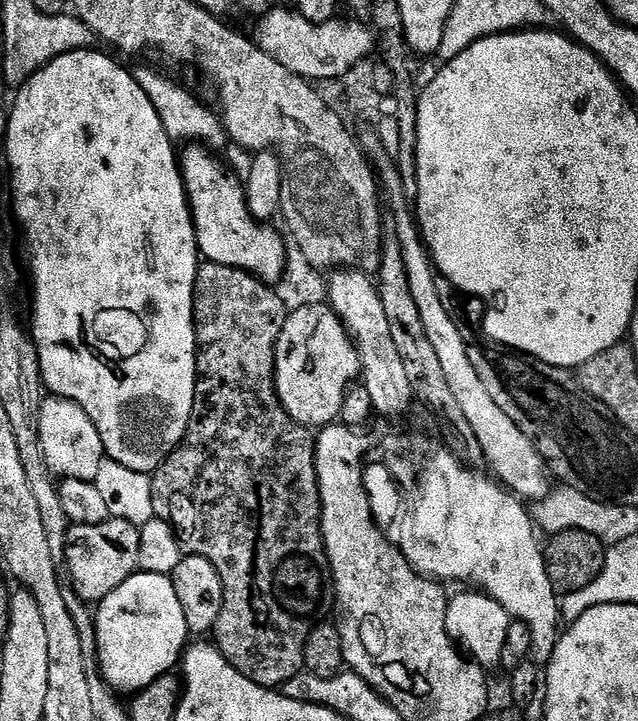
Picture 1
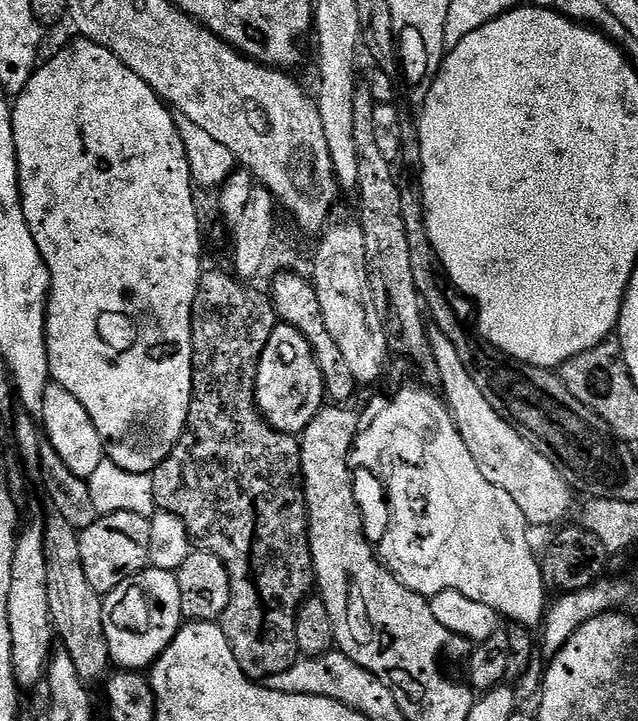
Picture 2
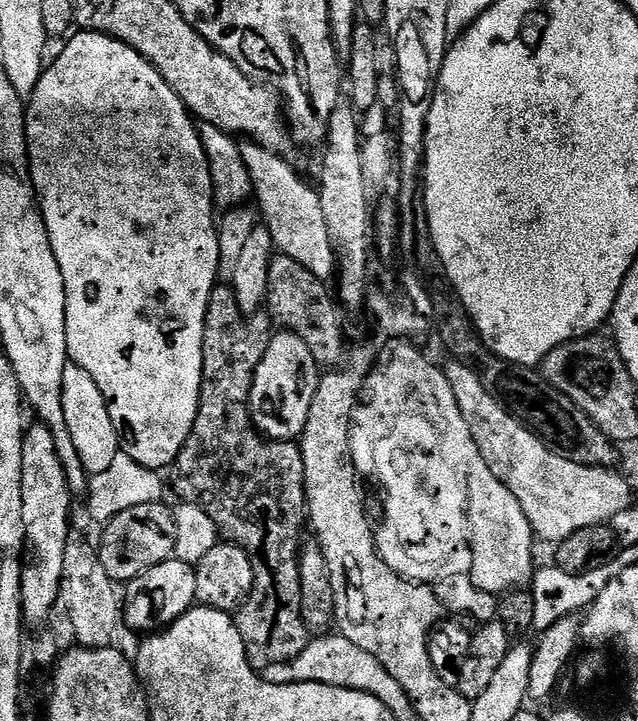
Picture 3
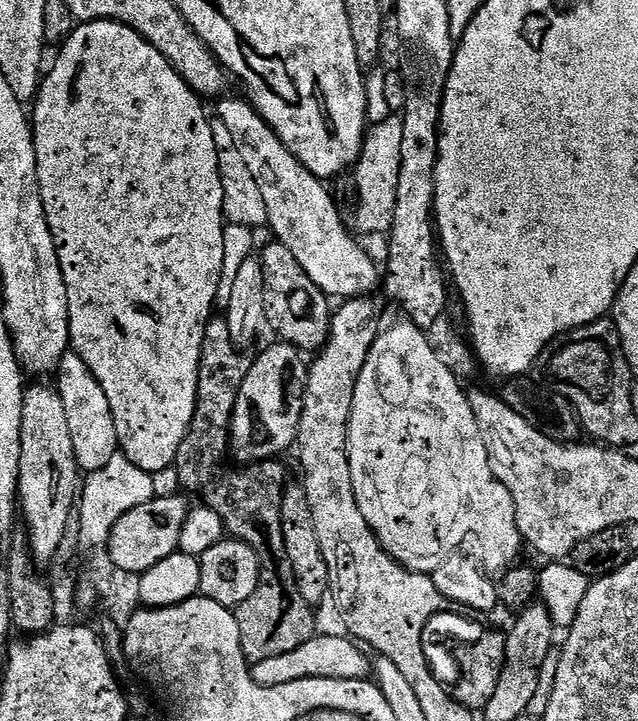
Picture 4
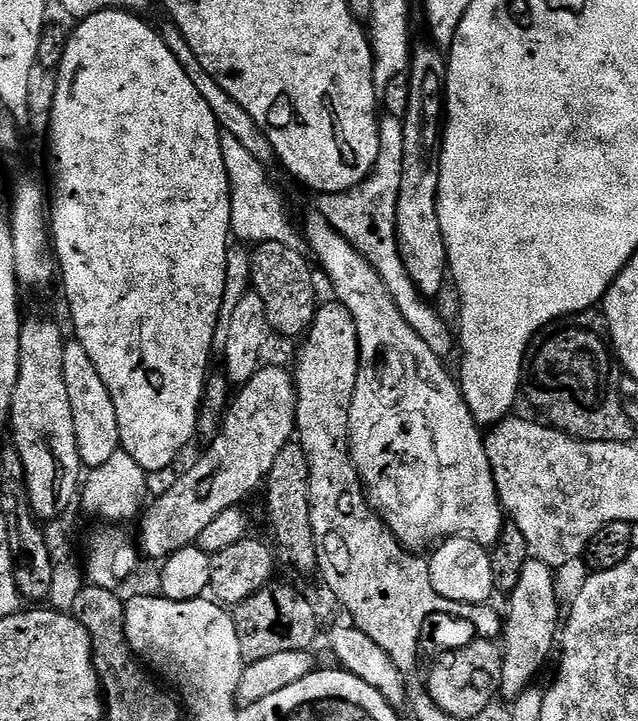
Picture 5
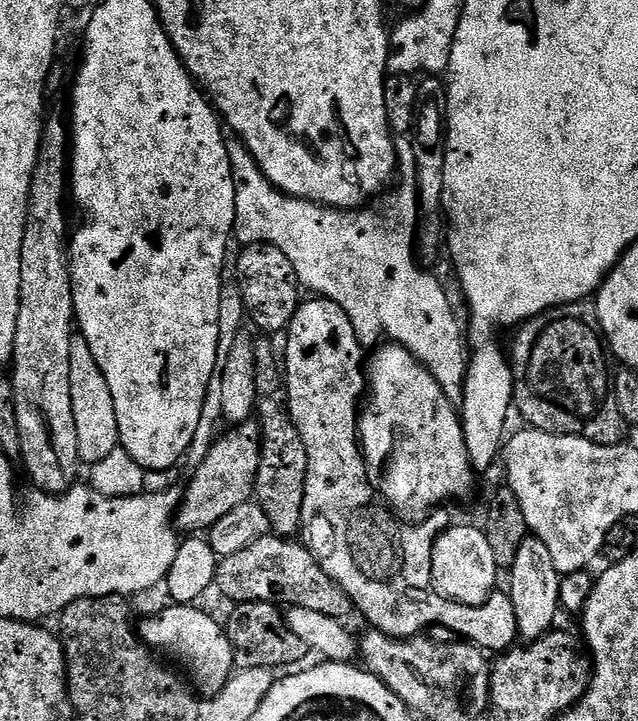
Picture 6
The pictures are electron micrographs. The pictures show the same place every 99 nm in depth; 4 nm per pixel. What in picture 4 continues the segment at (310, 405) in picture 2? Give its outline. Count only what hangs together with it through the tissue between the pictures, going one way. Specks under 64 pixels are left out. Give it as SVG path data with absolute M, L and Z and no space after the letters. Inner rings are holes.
M275 342L260 357L249 363L248 373L242 382L242 390L238 390L238 402L234 406L232 415L232 442L231 455L236 456L235 463L247 466L256 463L257 460L271 460L279 457L279 452L284 452L288 447L297 443L300 435L300 419L302 418L302 406L304 395L308 385L309 361L305 353L294 347L293 344Z

